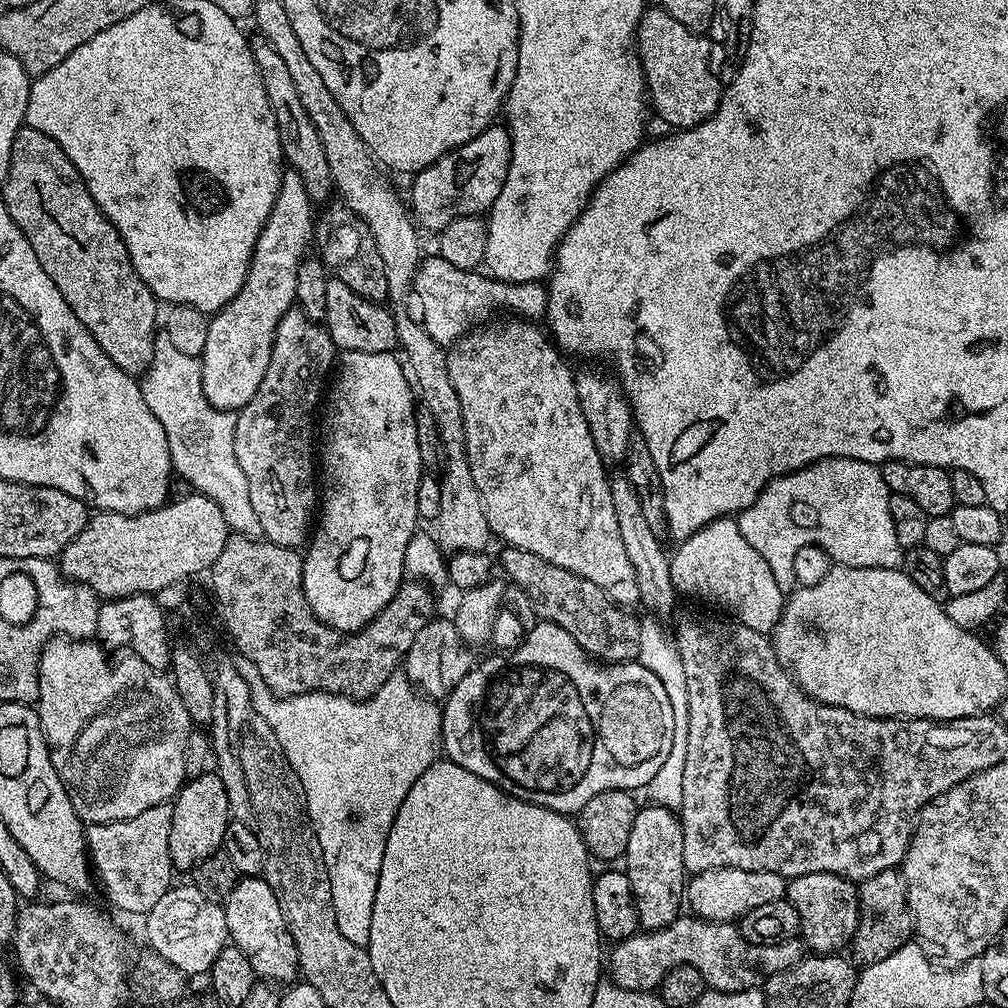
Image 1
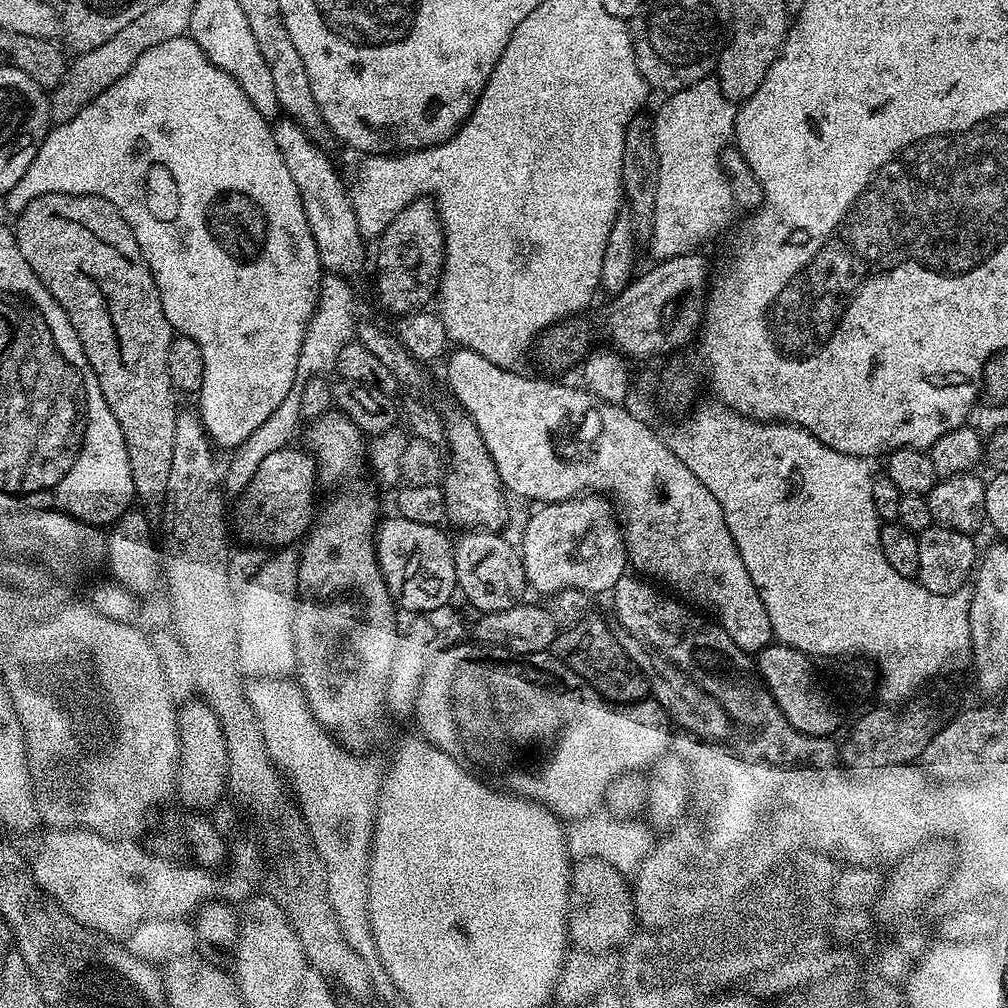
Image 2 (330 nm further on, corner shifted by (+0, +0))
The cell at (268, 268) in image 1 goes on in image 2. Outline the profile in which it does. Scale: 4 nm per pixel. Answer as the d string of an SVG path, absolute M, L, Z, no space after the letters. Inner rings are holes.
M198 10L190 14L188 32L195 44L221 68L230 74L242 86L246 98L254 102L254 110L262 114L270 122L281 119L282 109L278 100L278 90L274 88L274 77L270 75L270 66L266 66L266 58L262 58L262 50L258 50L258 41L250 30L250 22L246 22L246 14L238 10L232 12L204 12Z

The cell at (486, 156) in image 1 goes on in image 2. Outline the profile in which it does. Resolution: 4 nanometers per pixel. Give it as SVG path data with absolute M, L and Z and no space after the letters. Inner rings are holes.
M421 198L413 202L413 204L407 204L403 210L398 213L388 224L388 229L384 231L384 235L379 237L378 244L380 244L380 253L376 256L376 288L380 291L380 300L384 303L384 308L388 312L393 312L396 318L403 318L410 315L411 312L419 312L427 309L428 304L433 303L434 297L437 295L440 287L440 277L444 271L444 226L440 219L440 210L436 207L435 199Z

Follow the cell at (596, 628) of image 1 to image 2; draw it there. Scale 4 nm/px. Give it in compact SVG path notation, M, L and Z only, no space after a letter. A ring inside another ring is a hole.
M592 620L580 632L576 645L566 655L568 667L591 684L605 700L617 705L637 703L649 695L650 680L628 659L617 633L612 633L600 620Z

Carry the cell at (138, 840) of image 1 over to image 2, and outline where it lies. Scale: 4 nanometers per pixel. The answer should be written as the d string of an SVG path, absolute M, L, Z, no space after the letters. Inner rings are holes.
M61 828L47 834L49 836L41 842L36 857L31 857L32 879L60 905L66 915L77 920L83 928L91 928L102 936L124 938L142 922L158 918L184 918L195 913L201 904L213 899L208 893L208 888L212 888L212 879L204 880L204 876L201 876L203 868L184 868L188 866L174 860L164 860L148 851L147 847L140 845L139 848L132 844L136 842L131 839L107 840L105 836L89 832L87 828Z

